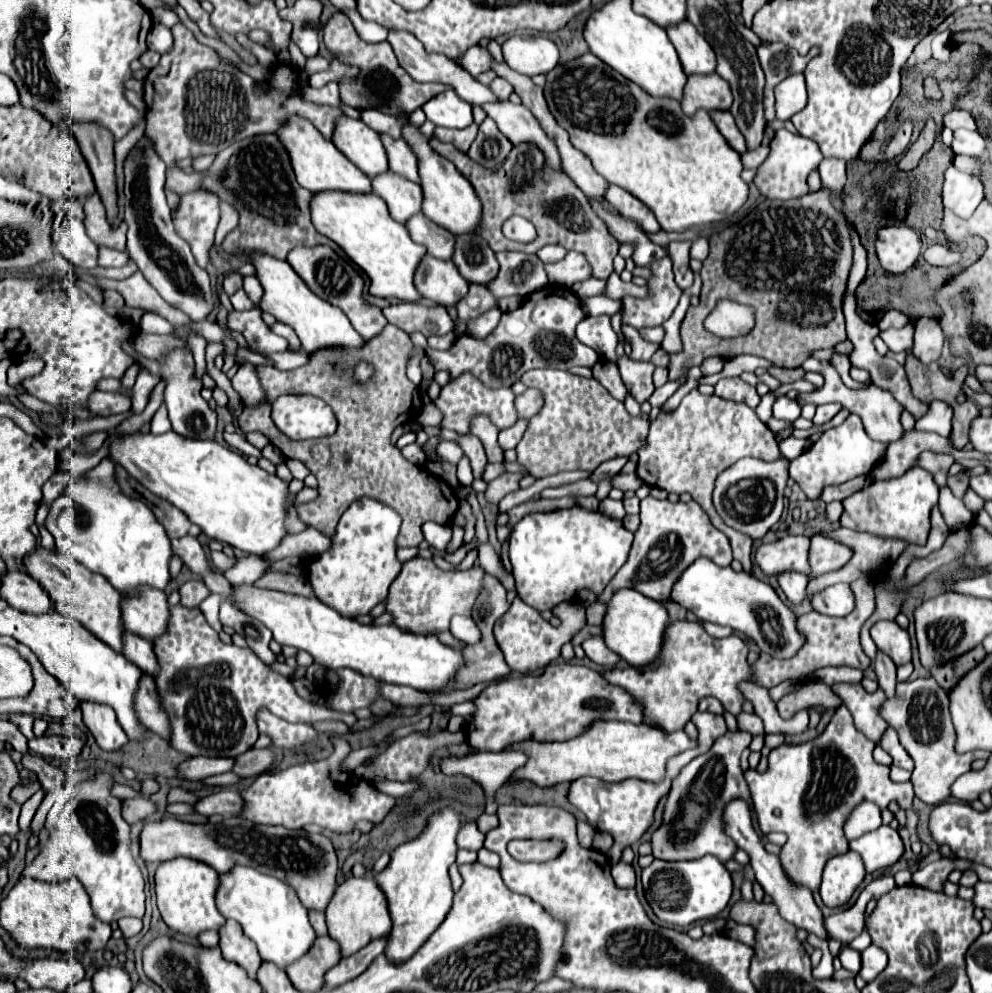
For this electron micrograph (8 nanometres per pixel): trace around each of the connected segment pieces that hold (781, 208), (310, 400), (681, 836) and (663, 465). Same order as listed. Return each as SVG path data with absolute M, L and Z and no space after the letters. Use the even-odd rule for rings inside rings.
M814 192L794 200L764 200L738 224L728 226L722 232L710 234L708 242L710 254L702 262L700 272L704 282L700 304L696 308L690 306L682 322L682 352L670 354L668 380L680 380L684 372L688 372L692 366L700 366L706 358L712 356L730 360L738 354L754 354L772 362L774 366L798 368L806 358L812 356L812 352L830 350L846 340L842 296L852 266L852 244L846 218L840 214L838 220L838 214L832 208L826 192ZM720 298L734 300L738 304L750 304L756 308L756 326L750 334L738 340L718 340L704 330L704 316L710 314L716 300Z
M310 394L280 396L272 403L272 420L290 440L310 440L336 432L332 408Z
M728 730L724 736L716 738L706 754L694 758L688 766L682 768L682 772L672 782L672 790L664 808L664 822L660 830L656 830L652 836L654 858L698 860L706 854L712 854L720 862L732 860L732 854L738 848L734 840L730 840L730 836L722 832L722 812L732 798L750 798L744 772L740 770L740 754L744 748L750 746L750 740L750 732Z
M692 390L688 396L684 396L684 400L680 402L680 406L674 412L660 412L658 418L650 424L650 434L648 434L648 446L642 448L642 452L638 452L640 460L638 460L638 468L636 474L648 484L648 486L656 486L662 488L666 492L674 492L674 494L692 494L692 500L698 502L702 506L702 510L708 514L710 522L730 540L734 558L742 564L744 572L752 574L752 560L750 560L750 550L752 550L752 540L748 536L742 536L740 532L734 532L732 528L728 528L722 518L716 514L714 506L712 506L712 490L714 490L714 480L716 476L726 470L730 464L734 464L740 458L746 456L754 456L754 458L762 458L762 460L778 460L778 444L776 438L772 434L772 430L758 420L758 416L754 414L752 408L748 408L742 402L734 402L734 400L724 400L718 396L704 396L698 390Z

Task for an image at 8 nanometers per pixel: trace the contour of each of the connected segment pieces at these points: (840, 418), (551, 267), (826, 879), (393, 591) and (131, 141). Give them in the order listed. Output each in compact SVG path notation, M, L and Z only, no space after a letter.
M842 408L842 410L836 414L836 416L834 416L834 418L832 418L831 421L823 424L823 425L814 425L814 431L815 434L819 433L819 432L825 432L826 430L836 427L840 424L842 424L842 422L844 422L844 420L850 415L850 412L848 410L846 410L845 408Z
M568 252L566 258L554 264L546 264L546 274L550 284L554 286L566 286L570 288L574 282L588 280L590 268L586 268L586 262L576 252Z
M846 852L828 860L822 876L820 896L828 908L844 906L864 880L864 862L856 852Z
M412 558L404 564L400 576L390 586L386 610L392 612L396 626L408 628L416 634L448 630L450 618L454 614L470 616L472 604L478 596L478 588L482 588L482 578L484 570L480 566L474 566L464 572L444 572L436 568L432 560Z
M145 116L142 120L128 132L128 134L121 140L116 141L114 144L114 153L115 153L115 164L116 164L116 185L118 191L118 203L122 200L124 193L124 172L123 172L123 163L127 157L129 151L133 146L141 139L144 135L146 125Z

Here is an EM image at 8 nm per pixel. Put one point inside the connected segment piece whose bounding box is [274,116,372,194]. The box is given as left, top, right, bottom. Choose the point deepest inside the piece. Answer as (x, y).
(318, 164)

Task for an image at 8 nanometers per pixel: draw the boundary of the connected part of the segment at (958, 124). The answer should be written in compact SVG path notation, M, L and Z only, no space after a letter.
M950 110L950 112L946 112L944 114L944 126L948 126L950 130L954 130L954 128L976 130L976 122L966 110Z

